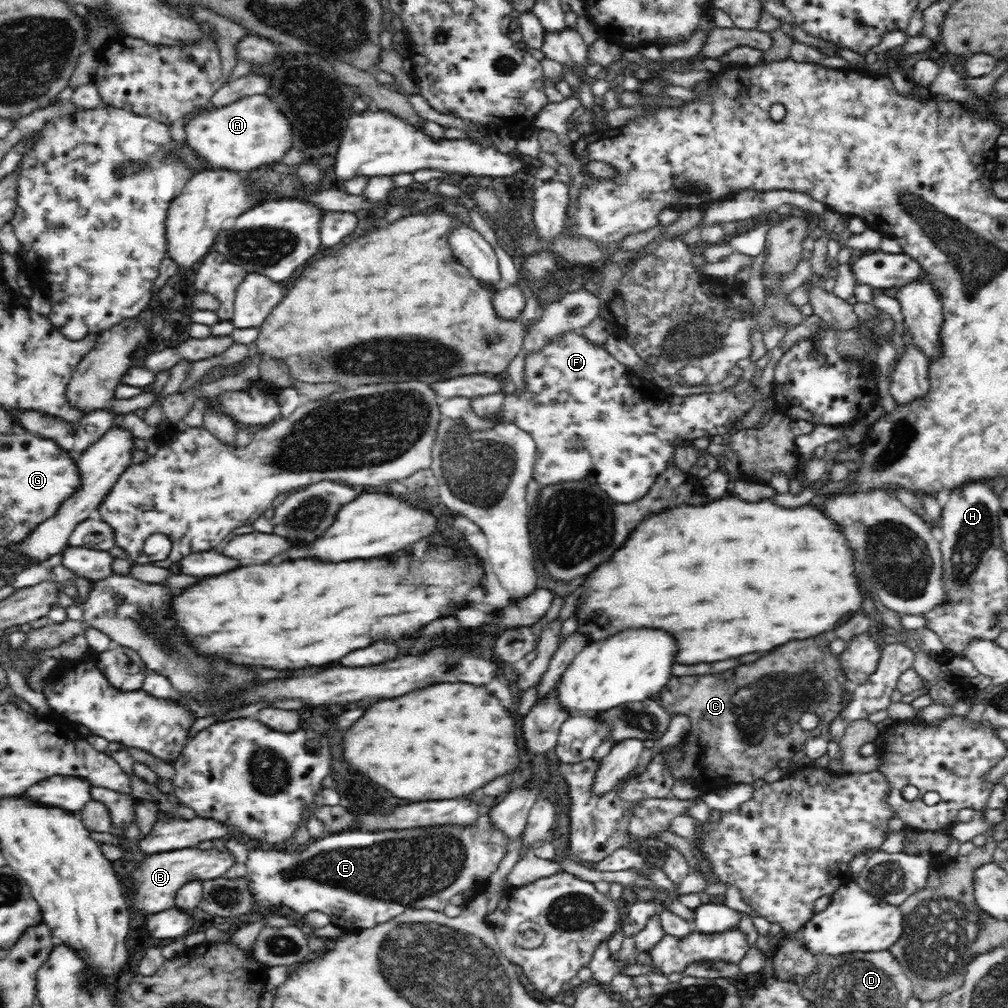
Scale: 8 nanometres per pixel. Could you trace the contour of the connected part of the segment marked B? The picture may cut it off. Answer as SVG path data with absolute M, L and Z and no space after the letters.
M194 847L153 854L150 858L146 858L142 864L138 864L138 870L134 870L134 874L132 874L134 886L138 886L134 904L140 912L147 914L156 914L175 908L174 898L176 898L178 890L188 880L205 881L220 878L236 862L234 855L227 849L203 850Z

